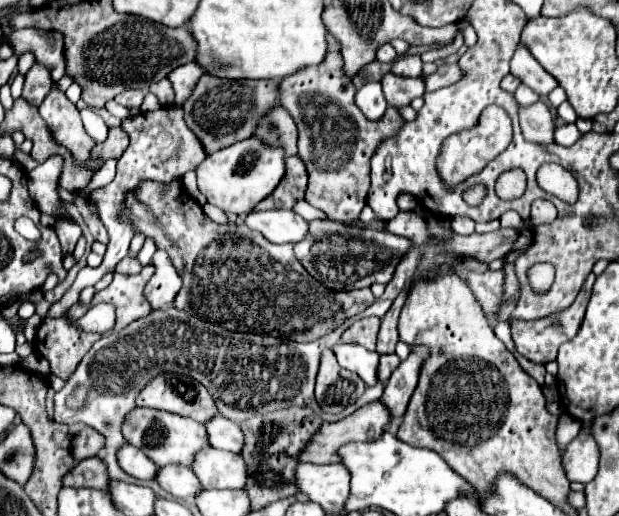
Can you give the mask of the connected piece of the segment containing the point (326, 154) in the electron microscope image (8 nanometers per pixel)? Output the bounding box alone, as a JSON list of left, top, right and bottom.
[280,38,404,222]

